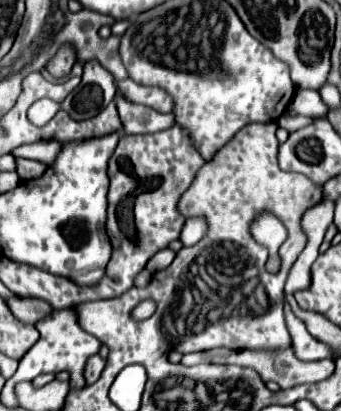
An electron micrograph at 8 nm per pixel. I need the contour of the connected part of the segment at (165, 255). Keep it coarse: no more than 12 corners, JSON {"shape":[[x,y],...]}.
{"shape":[[169,248],[149,260],[147,270],[153,274],[173,262],[175,252]]}

